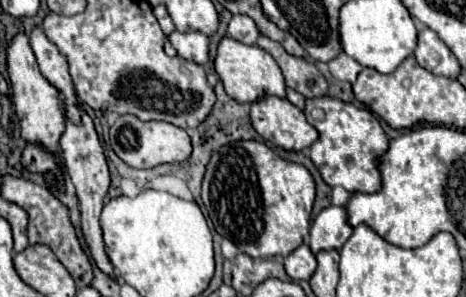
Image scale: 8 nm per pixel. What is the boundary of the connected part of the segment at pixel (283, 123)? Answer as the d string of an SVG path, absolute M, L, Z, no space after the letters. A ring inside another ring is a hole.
M262 95L260 99L250 103L250 121L258 135L286 151L302 151L304 147L310 147L318 139L318 131L306 121L304 113L292 103L288 103L288 99L280 99L274 95Z

